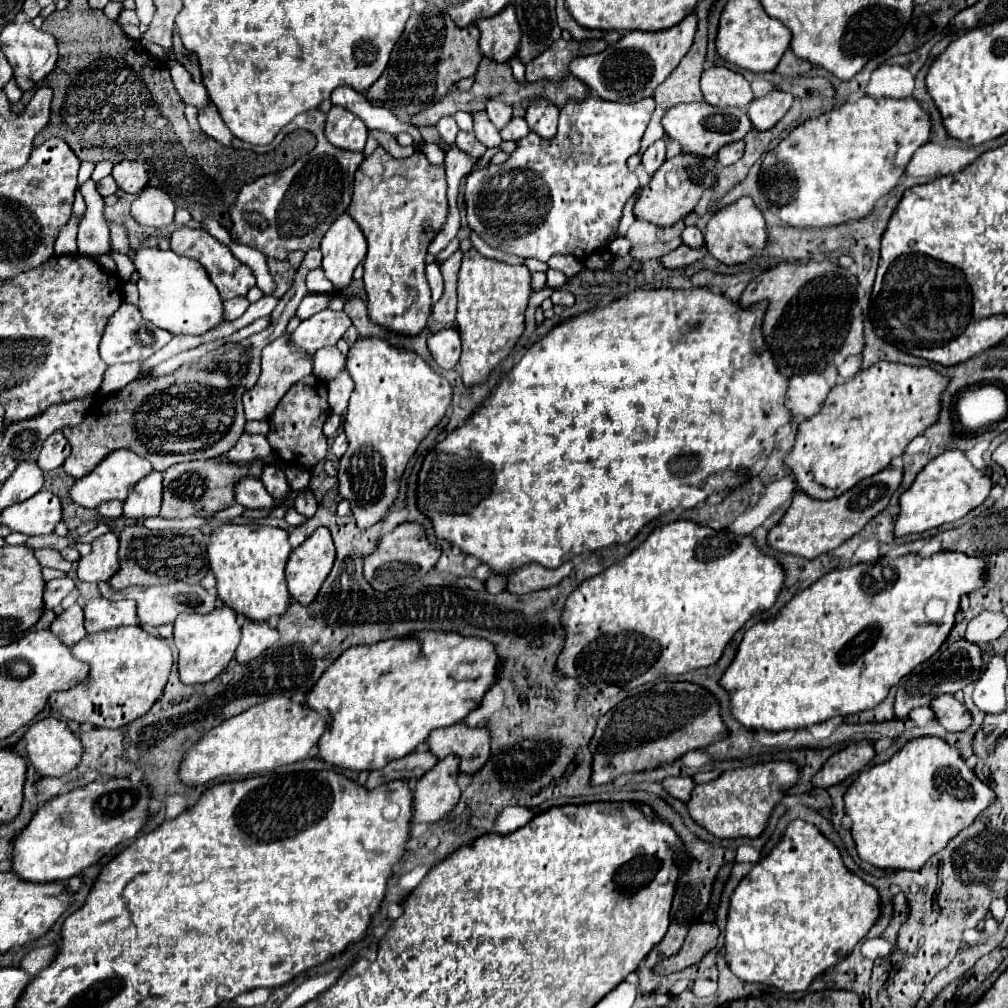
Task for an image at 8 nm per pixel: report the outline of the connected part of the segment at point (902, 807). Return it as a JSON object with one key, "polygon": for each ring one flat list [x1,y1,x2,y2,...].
{"polygon":[[920,737,908,741,890,761,864,769,844,795,846,815,852,819,852,837,856,841,858,855,874,867,894,871,922,869,932,855,946,849,946,845,962,829,972,825,994,801,996,793,966,767,960,751,940,737]]}

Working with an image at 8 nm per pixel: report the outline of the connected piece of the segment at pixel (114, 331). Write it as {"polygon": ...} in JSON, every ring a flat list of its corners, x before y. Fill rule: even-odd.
{"polygon":[[122,303,120,309,116,311,116,315,112,315,112,319,108,321,104,337,100,341,100,357,106,365,144,361,148,355,154,355,158,349,162,349,170,339,172,339,172,335,168,335,168,331,160,331,160,327,142,319,136,305]]}

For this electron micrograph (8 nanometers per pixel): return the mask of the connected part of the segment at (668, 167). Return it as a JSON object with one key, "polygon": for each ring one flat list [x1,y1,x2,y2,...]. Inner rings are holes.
{"polygon":[[680,153,672,159,666,159,666,163,654,173,648,187,640,191,638,203,634,205,634,215,636,219,650,221,658,227,670,227,682,221,686,215,690,215,698,205,702,193,706,189,712,189,714,183,716,183,716,155,702,157,702,155]]}

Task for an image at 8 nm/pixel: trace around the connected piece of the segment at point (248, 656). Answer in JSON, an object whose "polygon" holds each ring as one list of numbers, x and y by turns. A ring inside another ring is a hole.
{"polygon":[[246,621,242,627,242,641,236,651,236,661,248,663,248,661,256,659,262,651,272,647,278,639,280,639,278,631,272,629,268,623]]}

